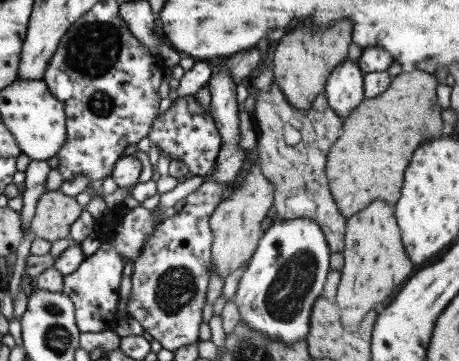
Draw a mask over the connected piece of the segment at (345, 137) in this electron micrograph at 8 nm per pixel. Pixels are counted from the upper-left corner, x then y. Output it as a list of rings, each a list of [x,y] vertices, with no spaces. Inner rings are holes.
[[[401,71],[390,79],[382,94],[364,98],[362,104],[342,120],[342,132],[326,153],[324,172],[334,204],[345,219],[368,206],[374,198],[396,202],[402,172],[412,150],[422,140],[442,134],[441,108],[435,95],[437,83],[435,76],[426,72]]]

